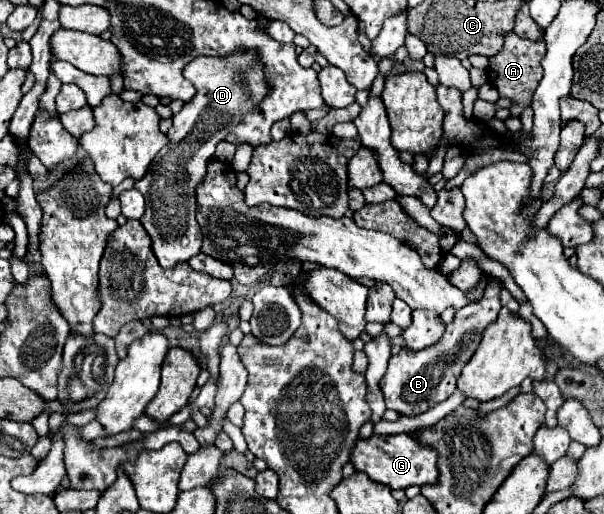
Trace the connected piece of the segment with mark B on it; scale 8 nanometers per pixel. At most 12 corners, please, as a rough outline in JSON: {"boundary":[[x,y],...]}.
{"boundary":[[501,282],[455,312],[431,348],[403,348],[379,382],[387,408],[427,412],[501,310]]}

